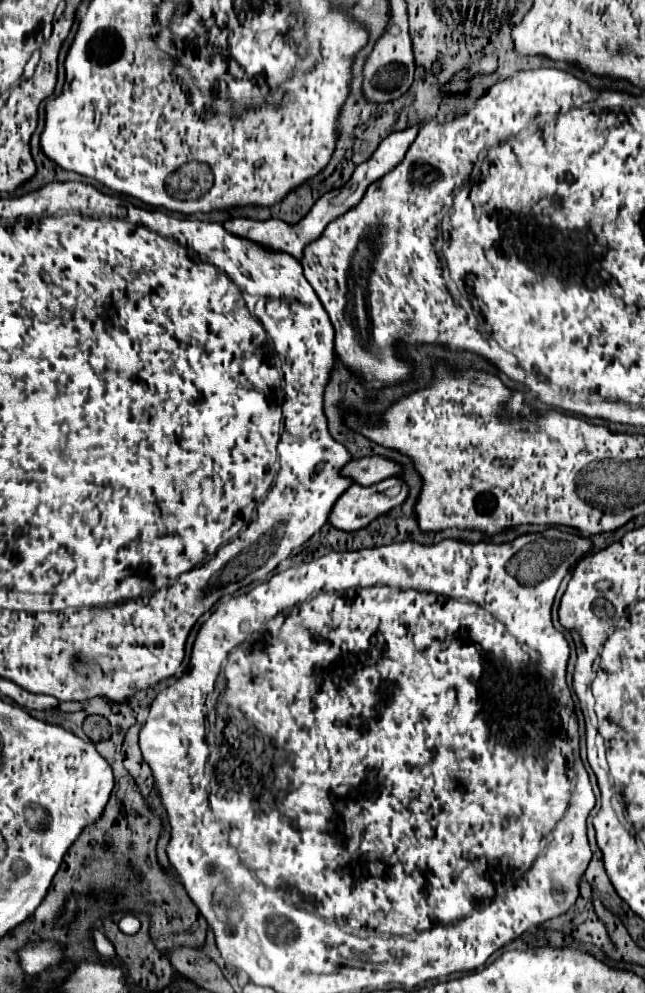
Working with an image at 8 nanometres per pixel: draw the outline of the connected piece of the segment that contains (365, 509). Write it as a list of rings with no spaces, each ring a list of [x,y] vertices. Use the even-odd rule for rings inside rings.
[[[386,478],[372,486],[352,484],[342,496],[334,502],[328,524],[338,530],[360,530],[368,526],[380,514],[386,514],[394,506],[400,506],[408,496],[408,486],[398,478]],[[398,488],[396,496],[386,496],[386,490]]]

